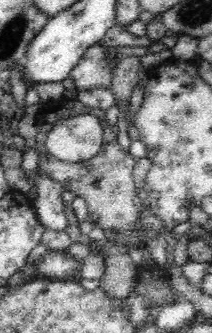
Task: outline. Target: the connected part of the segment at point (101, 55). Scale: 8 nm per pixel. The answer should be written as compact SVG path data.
M99 42L91 44L85 50L79 66L71 74L79 92L81 90L93 90L93 88L109 88L113 74L107 68L107 62L105 62L107 50L109 48L103 48Z

